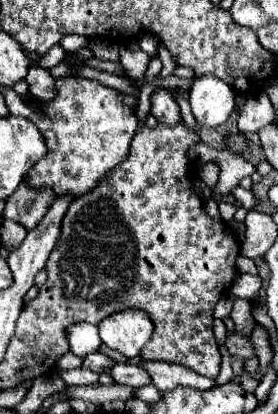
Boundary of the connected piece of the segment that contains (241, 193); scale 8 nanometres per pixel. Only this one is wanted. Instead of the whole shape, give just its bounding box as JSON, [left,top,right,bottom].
[233,187,257,211]

